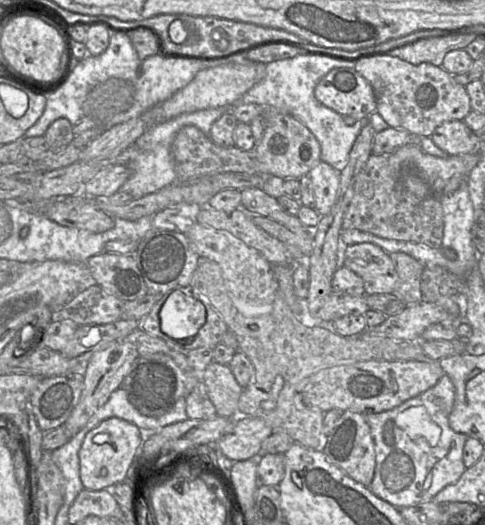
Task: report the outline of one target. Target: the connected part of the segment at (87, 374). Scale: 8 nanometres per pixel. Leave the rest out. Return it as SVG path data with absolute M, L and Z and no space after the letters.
M124 341L114 342L95 352L83 366L84 386L77 405L64 423L68 430L68 438L72 438L90 420L90 418L106 404L111 394L120 388L134 361L139 356L136 348Z

